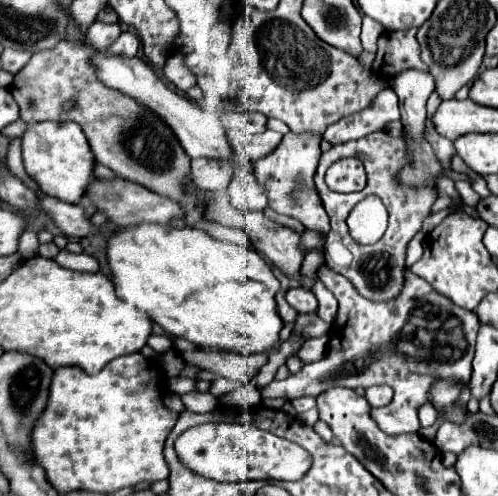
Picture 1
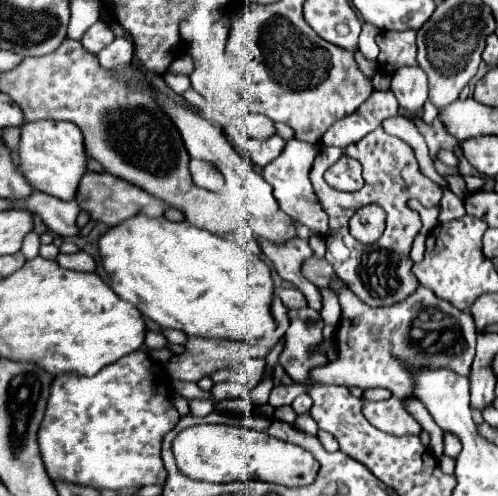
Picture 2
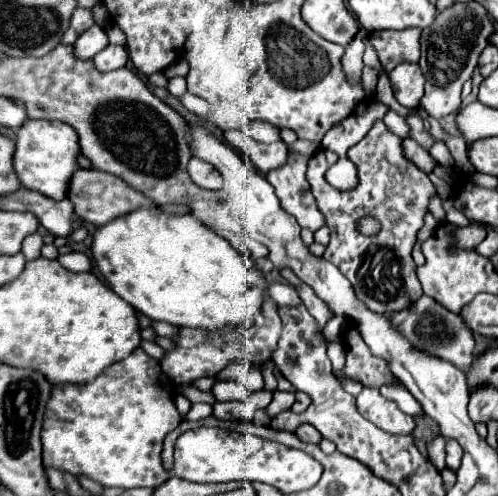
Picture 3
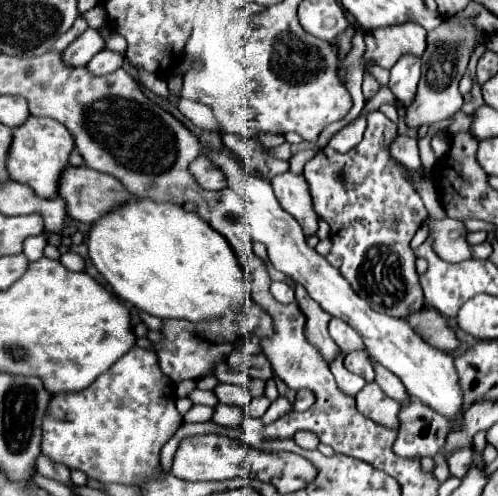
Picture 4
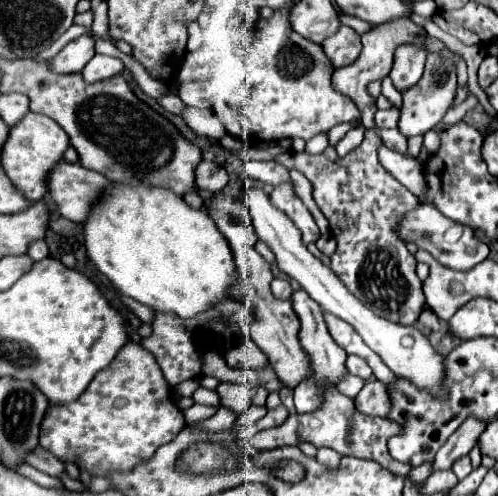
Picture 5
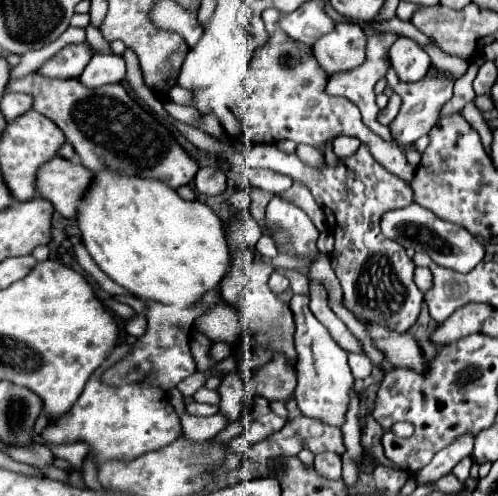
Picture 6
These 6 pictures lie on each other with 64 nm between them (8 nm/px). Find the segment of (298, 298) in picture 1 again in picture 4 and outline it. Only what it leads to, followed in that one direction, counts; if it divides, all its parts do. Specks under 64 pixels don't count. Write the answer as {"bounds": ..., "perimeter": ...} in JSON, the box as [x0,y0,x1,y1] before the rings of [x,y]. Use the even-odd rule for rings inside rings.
{"bounds":[270,282,296,304],"perimeter":[[[272,282],[272,284],[270,284],[270,294],[272,294],[278,302],[282,302],[282,304],[296,302],[296,296],[294,296],[292,286],[288,286],[286,282]]]}

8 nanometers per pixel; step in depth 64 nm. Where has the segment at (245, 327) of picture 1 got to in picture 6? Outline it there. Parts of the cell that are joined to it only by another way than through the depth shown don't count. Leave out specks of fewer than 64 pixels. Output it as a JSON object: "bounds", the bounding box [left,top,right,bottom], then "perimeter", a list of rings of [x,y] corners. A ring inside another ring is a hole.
{"bounds":[78,172,230,310],"perimeter":[[[116,172],[96,174],[96,188],[92,188],[84,198],[84,204],[80,204],[78,226],[82,242],[100,270],[142,300],[190,310],[208,290],[220,288],[220,280],[230,270],[230,250],[220,218],[202,202],[182,200],[176,190],[160,180],[116,176]]]}

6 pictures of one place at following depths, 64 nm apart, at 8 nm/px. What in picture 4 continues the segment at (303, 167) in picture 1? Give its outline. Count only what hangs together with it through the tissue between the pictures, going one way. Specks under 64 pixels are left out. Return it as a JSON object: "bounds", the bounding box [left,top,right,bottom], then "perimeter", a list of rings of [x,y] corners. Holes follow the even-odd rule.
{"bounds":[270,170,320,234],"perimeter":[[[288,170],[284,174],[274,176],[270,184],[276,192],[276,198],[280,200],[280,206],[298,220],[298,224],[304,228],[304,234],[316,234],[320,216],[312,206],[312,196],[306,178]]]}

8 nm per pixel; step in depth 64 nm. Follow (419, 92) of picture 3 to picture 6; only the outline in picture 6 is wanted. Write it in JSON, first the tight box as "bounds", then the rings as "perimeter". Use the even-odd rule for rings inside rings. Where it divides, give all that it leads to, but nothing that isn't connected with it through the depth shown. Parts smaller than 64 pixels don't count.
{"bounds":[390,38,430,82],"perimeter":[[[400,38],[398,44],[392,44],[390,60],[400,82],[422,80],[430,68],[428,54],[412,38]]]}

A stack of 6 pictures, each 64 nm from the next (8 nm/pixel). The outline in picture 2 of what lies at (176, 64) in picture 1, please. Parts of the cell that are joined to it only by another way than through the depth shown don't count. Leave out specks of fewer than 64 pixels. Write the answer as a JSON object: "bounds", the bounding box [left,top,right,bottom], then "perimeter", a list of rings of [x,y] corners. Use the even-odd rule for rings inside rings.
{"bounds":[164,72,190,94],"perimeter":[[[164,72],[164,80],[176,94],[184,94],[190,88],[190,78],[176,72]]]}

